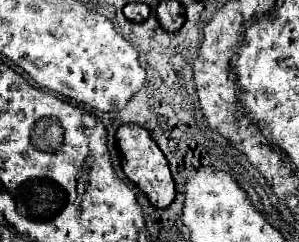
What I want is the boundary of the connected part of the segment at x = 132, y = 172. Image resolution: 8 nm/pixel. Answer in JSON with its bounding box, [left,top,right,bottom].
[116,124,174,210]

